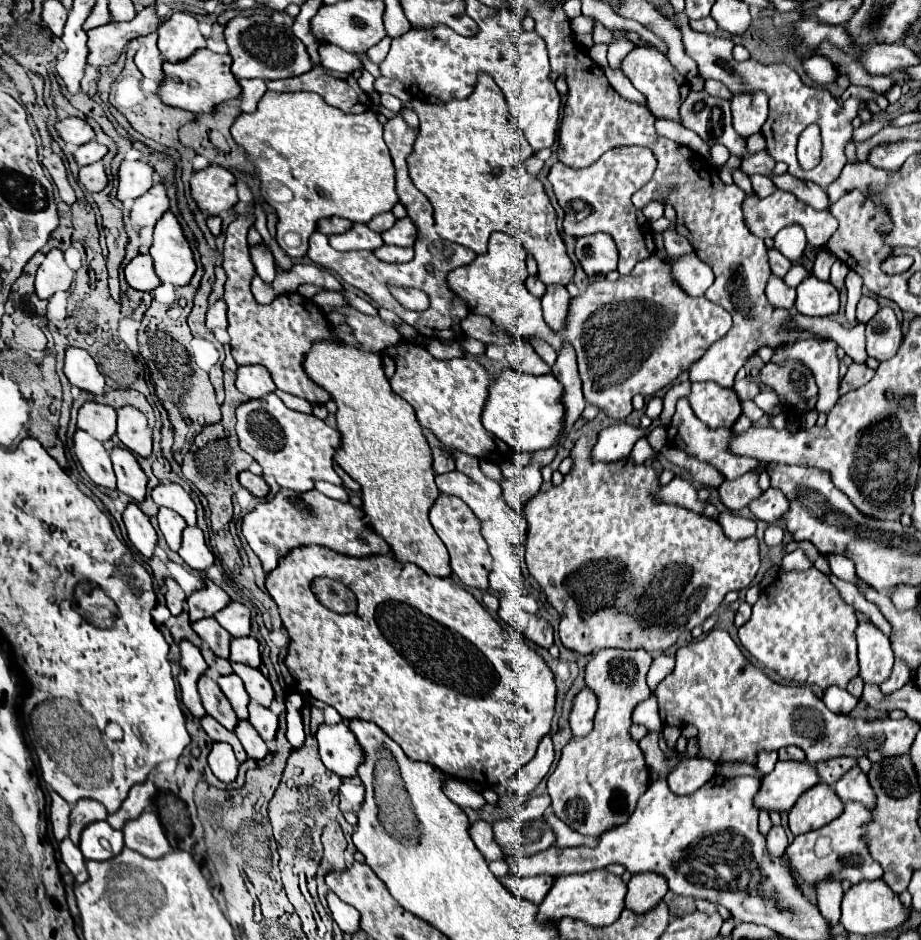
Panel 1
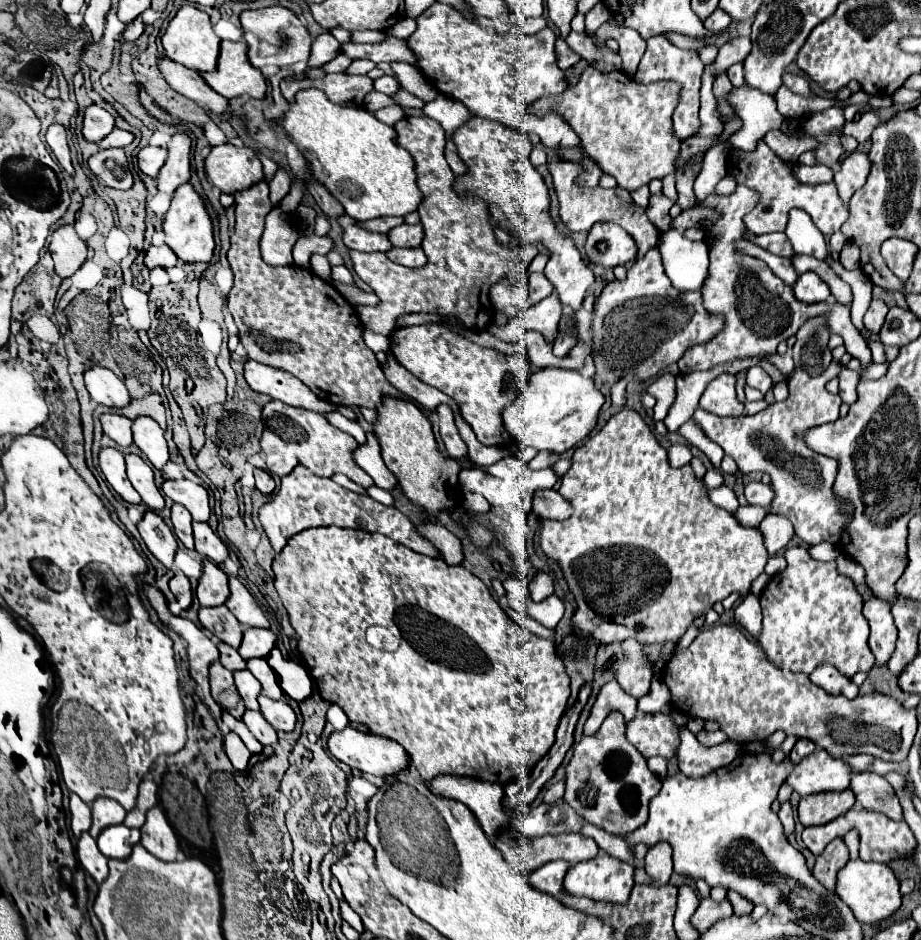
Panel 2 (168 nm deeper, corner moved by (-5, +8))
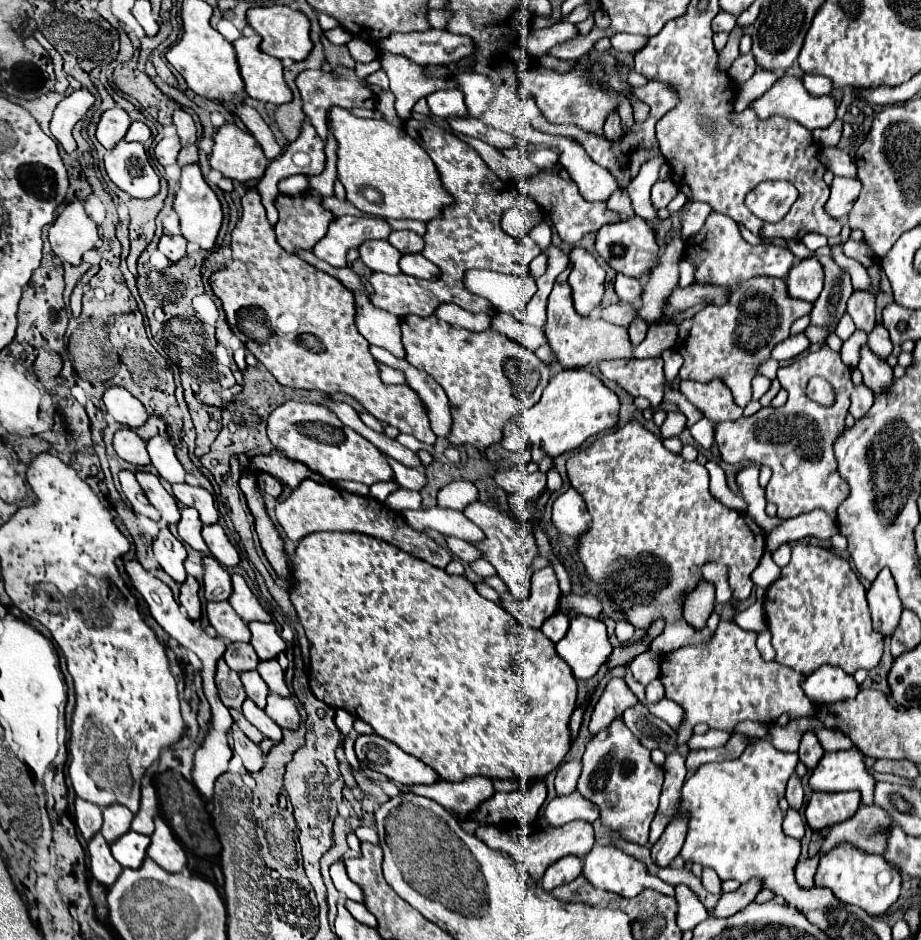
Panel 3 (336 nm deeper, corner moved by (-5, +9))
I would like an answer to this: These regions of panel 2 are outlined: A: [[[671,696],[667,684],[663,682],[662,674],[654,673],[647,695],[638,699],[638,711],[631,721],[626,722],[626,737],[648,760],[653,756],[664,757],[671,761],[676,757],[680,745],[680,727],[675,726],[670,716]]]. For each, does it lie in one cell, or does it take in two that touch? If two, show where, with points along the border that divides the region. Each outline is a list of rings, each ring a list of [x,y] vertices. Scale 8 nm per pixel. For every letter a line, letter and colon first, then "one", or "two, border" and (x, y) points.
A: two, border (638, 711), (665, 712), (669, 714)

